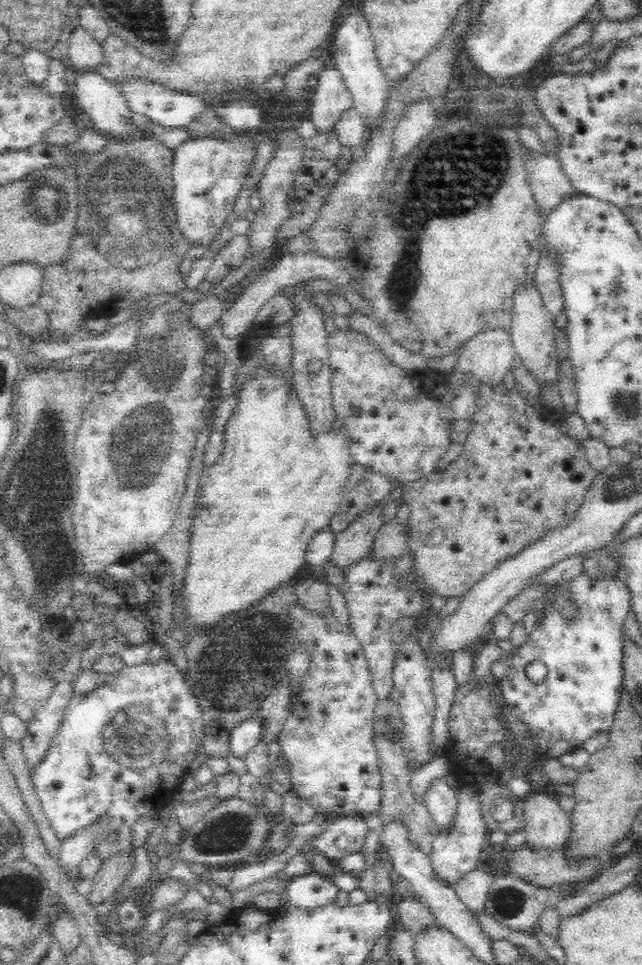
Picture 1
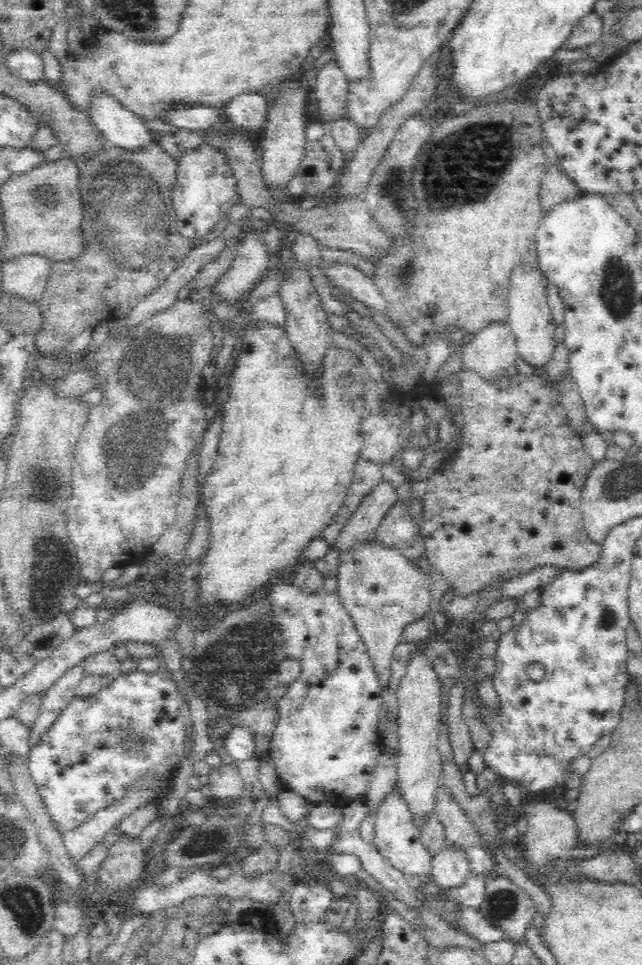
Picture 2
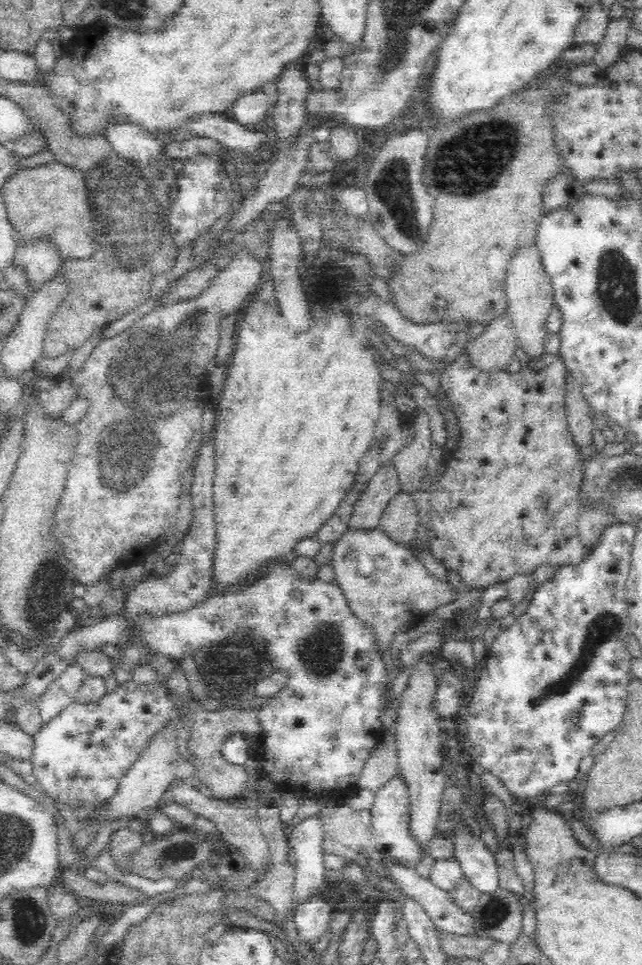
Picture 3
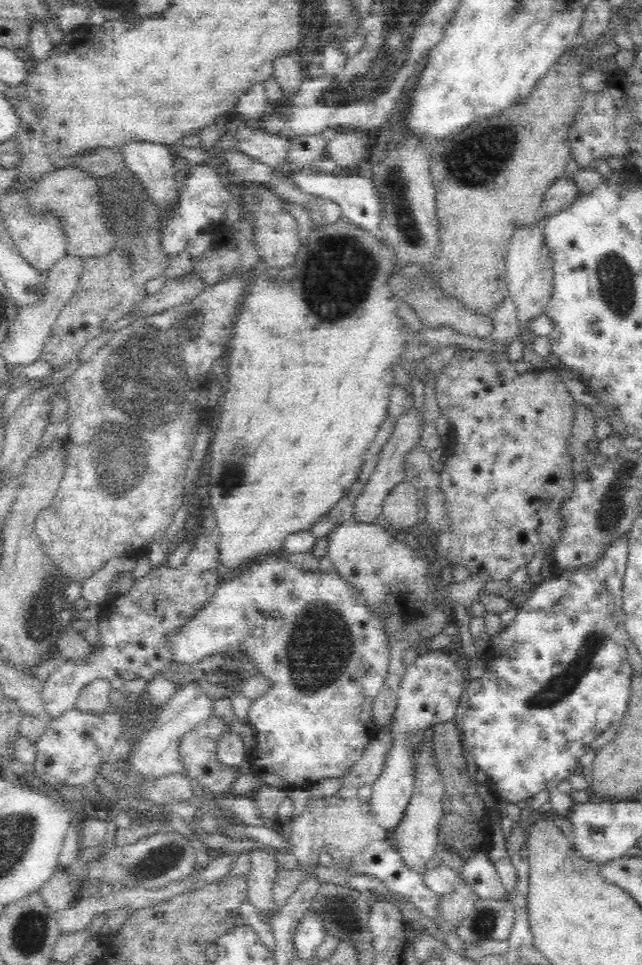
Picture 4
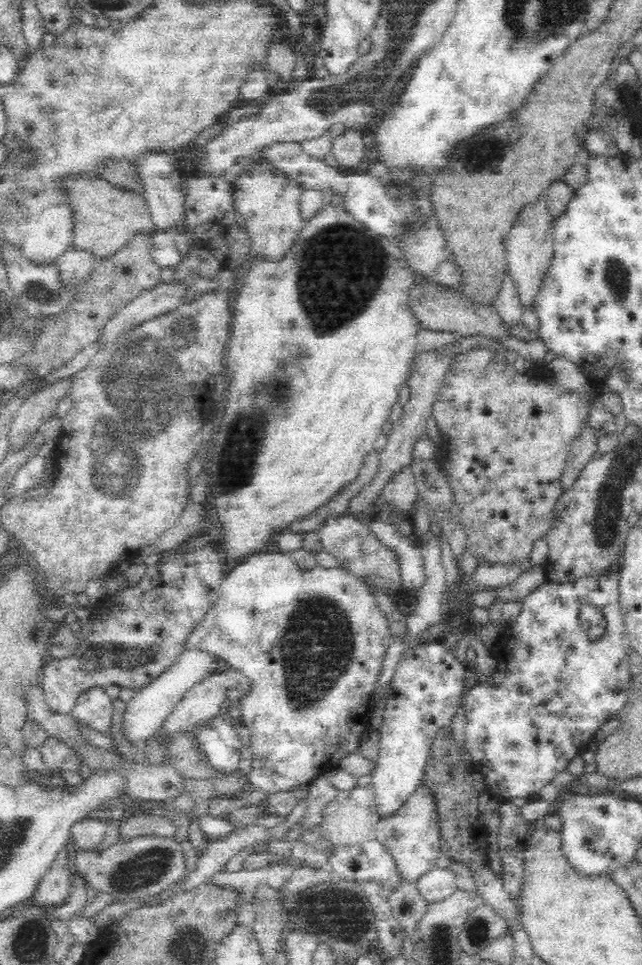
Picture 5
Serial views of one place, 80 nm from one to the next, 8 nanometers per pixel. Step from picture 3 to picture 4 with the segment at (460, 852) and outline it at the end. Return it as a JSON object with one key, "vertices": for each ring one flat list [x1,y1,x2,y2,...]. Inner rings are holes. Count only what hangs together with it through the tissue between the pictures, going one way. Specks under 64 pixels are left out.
{"vertices":[[480,851,473,859,464,863,465,881,479,894,481,899,488,899,497,904,509,901,508,891,500,879,487,853]]}

